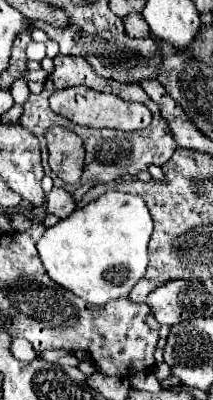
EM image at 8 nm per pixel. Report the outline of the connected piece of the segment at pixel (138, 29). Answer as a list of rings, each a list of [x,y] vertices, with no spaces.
[[[128,16],[128,20],[124,20],[124,26],[126,26],[128,36],[132,36],[132,38],[150,36],[148,24],[144,24],[144,18],[142,16]]]

